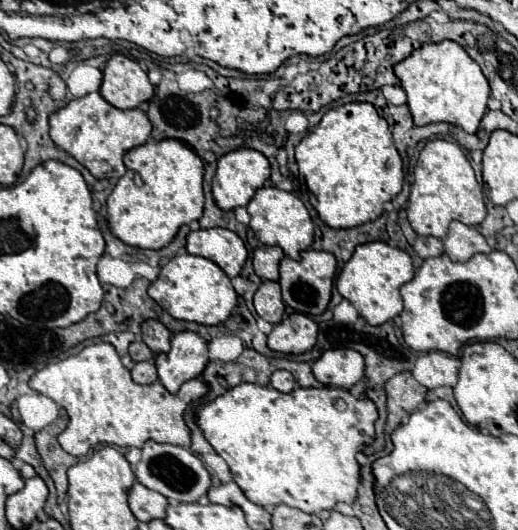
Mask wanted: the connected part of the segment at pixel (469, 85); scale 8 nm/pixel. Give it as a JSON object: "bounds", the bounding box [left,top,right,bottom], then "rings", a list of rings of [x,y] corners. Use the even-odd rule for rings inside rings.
{"bounds":[395,41,489,133],"rings":[[[455,41],[427,43],[415,49],[409,57],[395,65],[395,75],[407,93],[407,107],[413,115],[415,125],[429,123],[451,123],[467,133],[475,133],[483,113],[487,111],[489,83],[481,67],[467,55],[467,51]]]}

